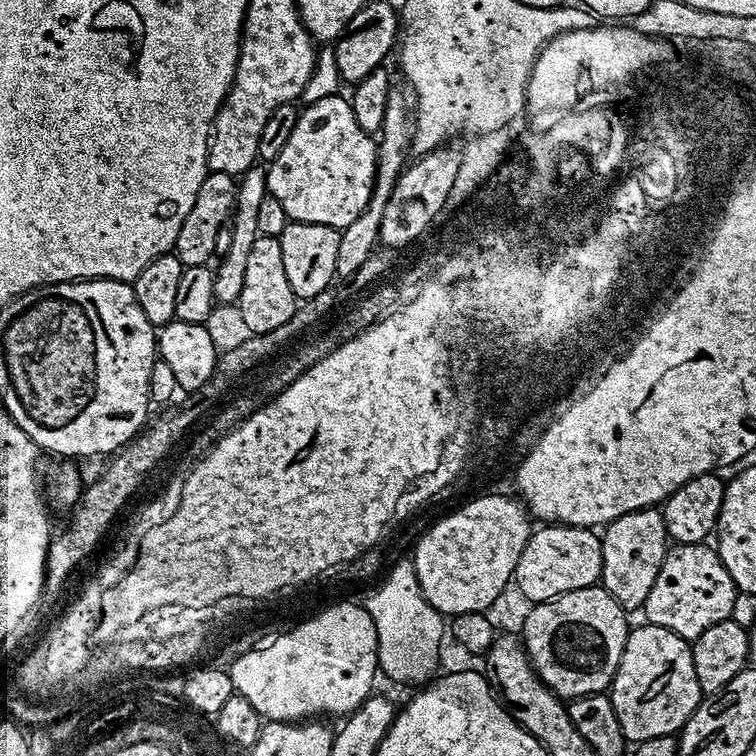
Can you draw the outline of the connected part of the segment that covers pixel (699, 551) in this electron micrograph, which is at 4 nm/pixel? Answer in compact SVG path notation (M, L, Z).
M677 544L671 545L664 556L662 569L656 575L655 581L648 592L644 594L644 618L652 625L662 626L672 633L678 634L686 641L696 640L703 630L716 625L720 621L729 619L735 612L736 596L738 589L736 583L730 577L724 563L720 560L720 554L715 547L702 544Z

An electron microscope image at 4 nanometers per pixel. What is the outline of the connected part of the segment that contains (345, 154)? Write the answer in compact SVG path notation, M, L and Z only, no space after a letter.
M324 96L316 100L308 109L296 117L296 125L287 140L286 146L267 165L268 191L278 198L282 210L286 210L289 221L298 224L321 224L337 230L343 230L366 210L372 197L372 187L376 181L375 139L354 118L354 110L347 99L340 96Z

